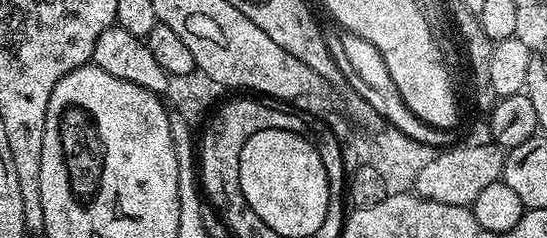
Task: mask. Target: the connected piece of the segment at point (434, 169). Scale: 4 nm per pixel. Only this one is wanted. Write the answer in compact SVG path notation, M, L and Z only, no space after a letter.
M492 143L459 146L455 145L438 152L435 160L419 171L412 188L422 199L441 201L445 205L471 207L477 193L481 193L486 186L496 183L502 178L506 159L502 148Z

